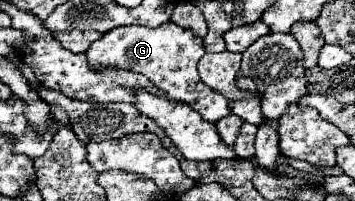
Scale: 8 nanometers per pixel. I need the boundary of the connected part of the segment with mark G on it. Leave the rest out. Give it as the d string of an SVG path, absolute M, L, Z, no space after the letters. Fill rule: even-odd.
M163 23L161 27L145 27L145 25L127 25L127 27L115 27L113 31L105 33L99 41L91 43L87 57L93 67L105 65L105 67L121 67L135 73L145 75L155 87L165 91L171 99L189 103L197 113L201 113L203 119L215 123L221 117L229 115L231 109L227 105L227 99L219 95L217 91L211 91L207 85L201 83L197 73L197 61L205 55L203 39L199 39L193 31L183 29L175 23Z

